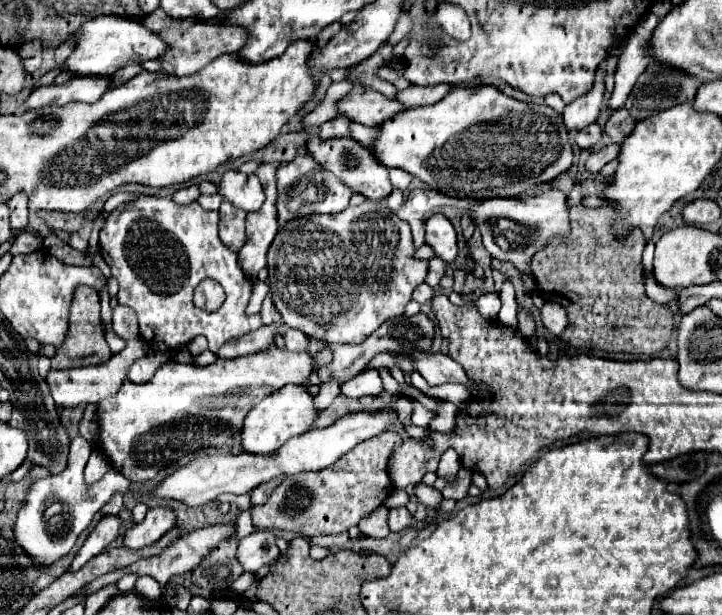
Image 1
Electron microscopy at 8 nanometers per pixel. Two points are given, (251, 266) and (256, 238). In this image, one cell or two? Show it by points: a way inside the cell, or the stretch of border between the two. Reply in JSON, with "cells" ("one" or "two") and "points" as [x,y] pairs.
{"cells":"one","points":[[260,248]]}

